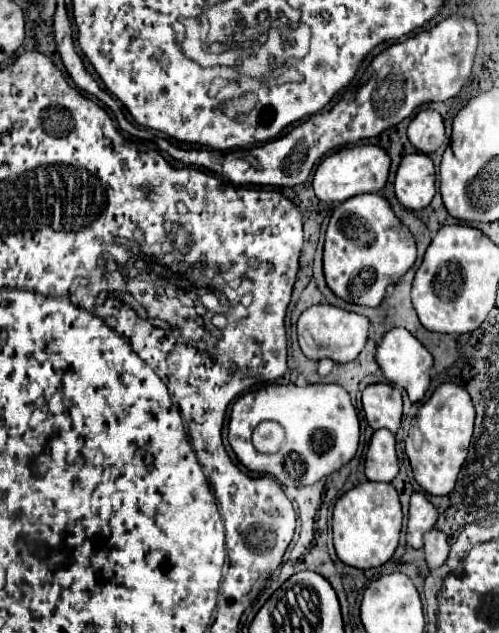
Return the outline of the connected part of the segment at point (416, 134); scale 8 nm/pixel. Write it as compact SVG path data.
M434 109L420 111L408 127L408 139L424 155L436 151L446 139L442 117Z

